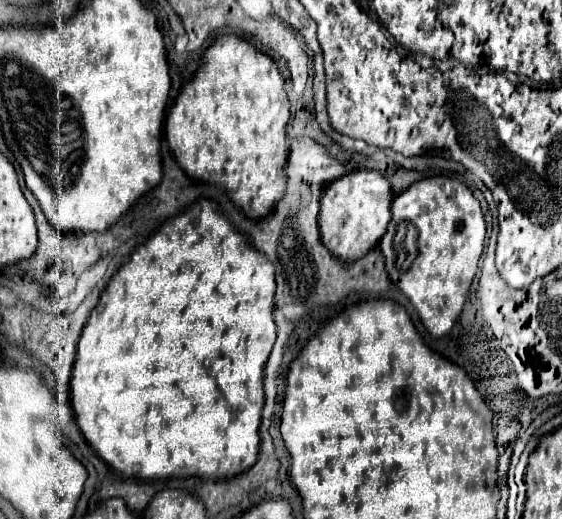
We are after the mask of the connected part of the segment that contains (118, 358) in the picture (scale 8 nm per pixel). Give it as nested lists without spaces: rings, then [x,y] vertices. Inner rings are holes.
[[[201,200],[193,204],[187,212],[169,218],[155,234],[139,246],[131,260],[119,268],[119,272],[111,278],[105,292],[101,294],[99,304],[91,312],[77,350],[77,360],[71,374],[69,394],[71,408],[75,412],[77,426],[93,448],[93,452],[117,470],[123,478],[135,480],[165,480],[165,478],[209,478],[209,480],[229,480],[249,470],[259,456],[259,424],[263,410],[263,368],[275,344],[275,320],[273,320],[273,298],[275,298],[275,268],[263,254],[259,254],[253,246],[247,246],[243,238],[231,228],[219,214],[219,206],[211,200]]]

